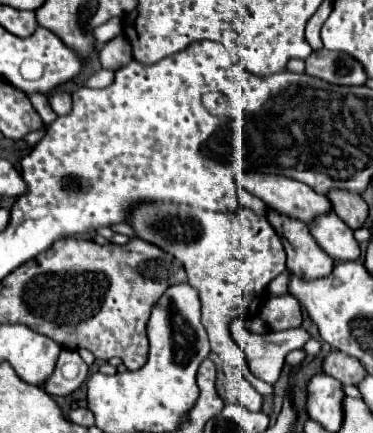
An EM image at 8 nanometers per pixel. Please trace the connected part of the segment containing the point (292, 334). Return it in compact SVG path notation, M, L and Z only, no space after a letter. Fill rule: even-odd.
M237 318L231 322L231 336L235 344L245 352L251 372L265 380L267 384L275 384L279 378L279 368L285 362L285 356L301 348L311 336L303 328L283 330L283 332L269 332L269 334L253 334L245 328L245 324Z

